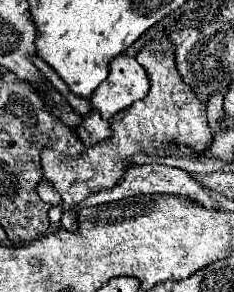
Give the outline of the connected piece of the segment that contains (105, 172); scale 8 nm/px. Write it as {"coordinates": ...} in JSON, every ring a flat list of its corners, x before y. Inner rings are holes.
{"coordinates":[[165,38,161,42,153,42,145,46,137,54,137,62,147,70,151,78,149,94,111,118,113,136,87,148,81,158,69,158,59,152,43,150,41,168,43,178,61,194,63,198,63,218,61,226,69,232,77,232,77,204,81,204,89,194,107,190,121,182,125,168,131,164,133,154,149,154,157,158,165,158,165,150,175,150,175,146,189,146,197,154,205,154,205,150,213,142,211,128,207,126,207,116,203,102,199,102,187,84,179,78,175,68,175,48],[57,156,57,160,49,158],[61,156,61,158,59,158]]}

